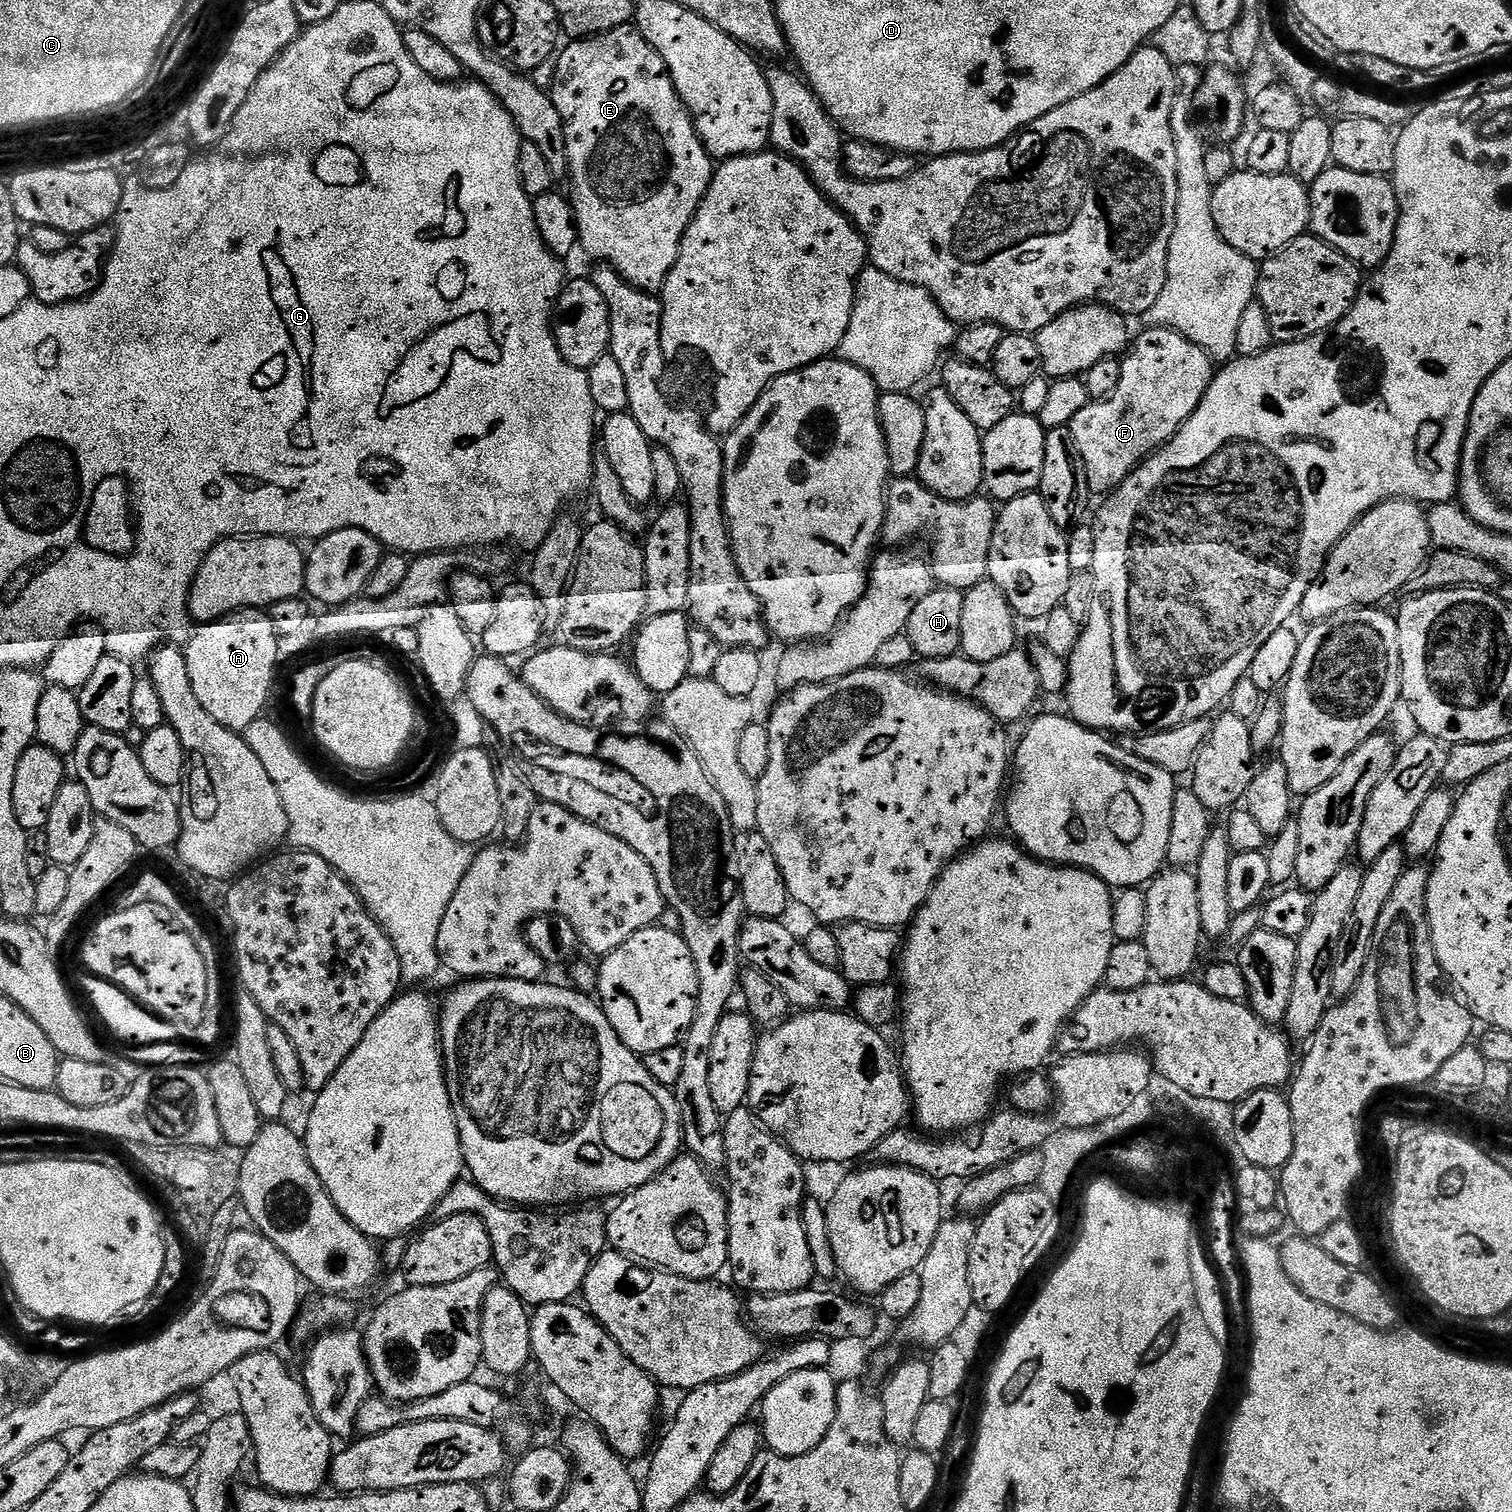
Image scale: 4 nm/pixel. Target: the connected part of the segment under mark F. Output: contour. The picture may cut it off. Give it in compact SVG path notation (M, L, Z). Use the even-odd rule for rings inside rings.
M1148 326L1145 329L1137 340L1135 337L1131 341L1130 351L1120 360L1122 378L1118 378L1114 394L1105 400L1090 402L1078 410L1070 425L1074 442L1078 445L1078 454L1082 454L1082 463L1086 465L1086 482L1093 497L1110 494L1141 462L1147 460L1163 444L1171 442L1174 434L1178 434L1181 426L1192 417L1194 410L1198 410L1214 375L1212 357L1182 334L1172 328Z

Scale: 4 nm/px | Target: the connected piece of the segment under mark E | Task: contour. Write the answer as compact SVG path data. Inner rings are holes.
M623 24L621 28L603 32L601 36L576 38L566 44L563 45L564 53L562 48L557 57L557 72L556 77L553 78L550 95L566 130L568 180L570 185L572 184L570 199L576 215L576 229L580 235L579 247L582 252L584 248L585 254L593 256L596 262L616 271L626 283L641 288L644 292L659 293L664 287L670 270L676 264L682 238L710 186L714 161L700 141L700 135L696 132L696 121L688 113L688 107L682 102L672 77L668 75L668 67L665 66L664 59L657 54L654 46L650 46L650 42L646 42L646 38L642 38L639 28L632 24Z

